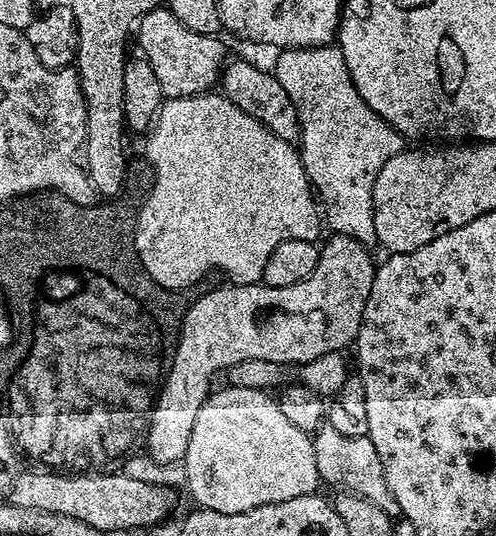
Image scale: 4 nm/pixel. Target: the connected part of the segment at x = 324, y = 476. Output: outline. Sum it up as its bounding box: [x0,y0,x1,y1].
[313,423,400,519]

